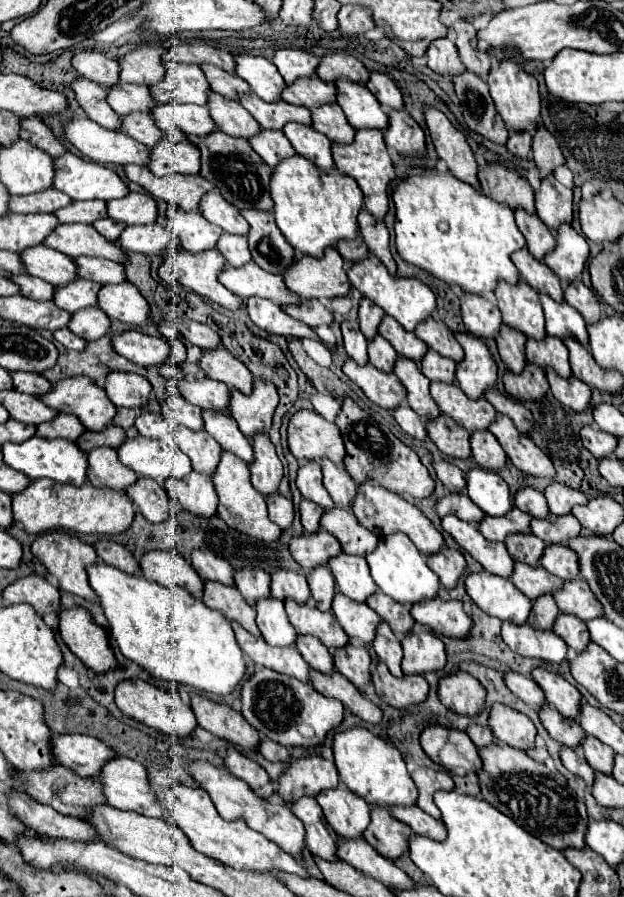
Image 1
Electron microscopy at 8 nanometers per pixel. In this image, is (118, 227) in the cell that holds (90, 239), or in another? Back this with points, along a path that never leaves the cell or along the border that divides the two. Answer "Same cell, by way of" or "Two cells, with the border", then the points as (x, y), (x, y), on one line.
Two cells, with the border (92, 225), (102, 236), (104, 236), (104, 238), (106, 238), (106, 240), (110, 240), (110, 242), (115, 243), (118, 242)

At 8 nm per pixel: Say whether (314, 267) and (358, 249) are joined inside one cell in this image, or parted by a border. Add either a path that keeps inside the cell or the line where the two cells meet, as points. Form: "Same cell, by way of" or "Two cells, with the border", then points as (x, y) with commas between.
Two cells, with the border (336, 247), (338, 249), (338, 252), (340, 253), (340, 256), (342, 256), (342, 258), (344, 259), (345, 265), (347, 265)

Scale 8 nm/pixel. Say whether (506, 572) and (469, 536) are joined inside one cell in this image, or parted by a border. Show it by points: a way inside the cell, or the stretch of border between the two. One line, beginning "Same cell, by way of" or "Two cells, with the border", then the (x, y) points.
Same cell, by way of (476, 545)

